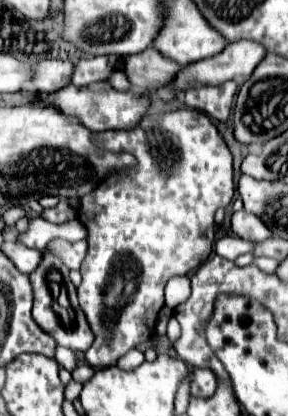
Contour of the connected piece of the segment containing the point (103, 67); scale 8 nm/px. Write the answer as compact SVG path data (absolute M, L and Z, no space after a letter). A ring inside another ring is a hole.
M89 57L79 59L75 63L71 83L73 85L89 85L95 81L105 81L109 73L115 69L117 57Z

